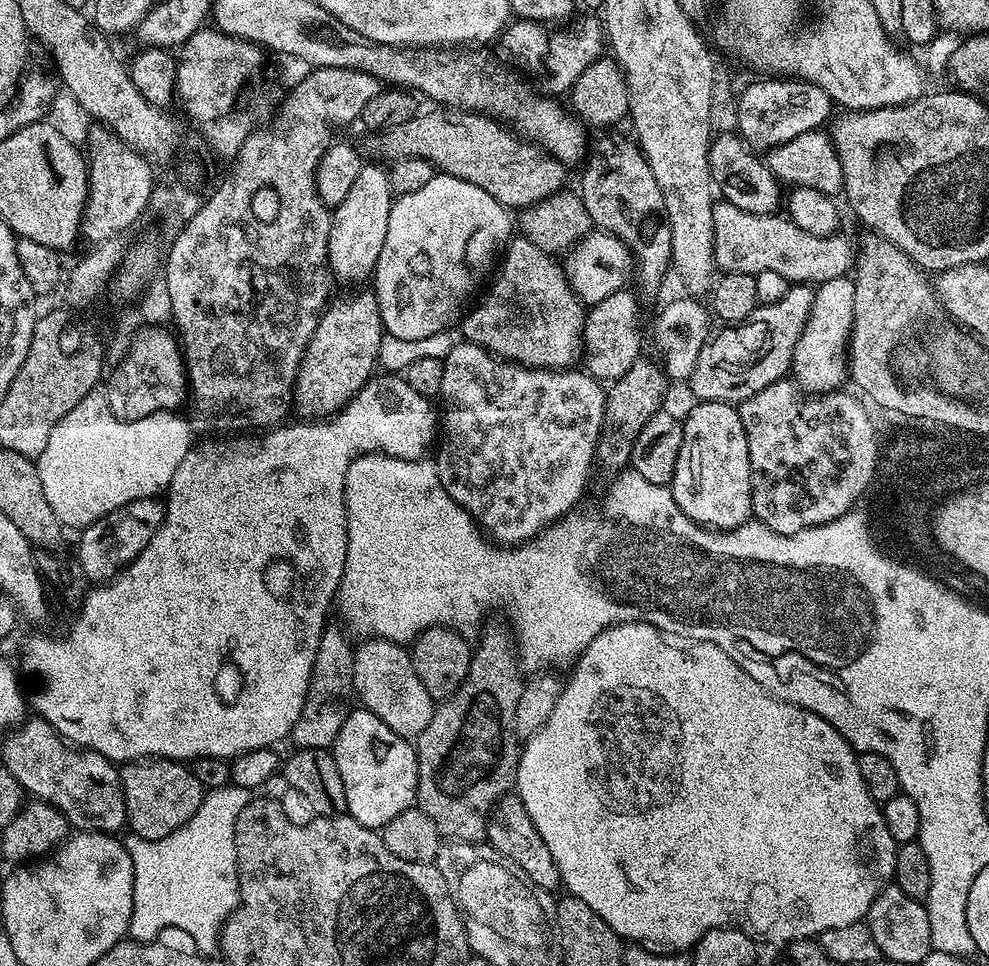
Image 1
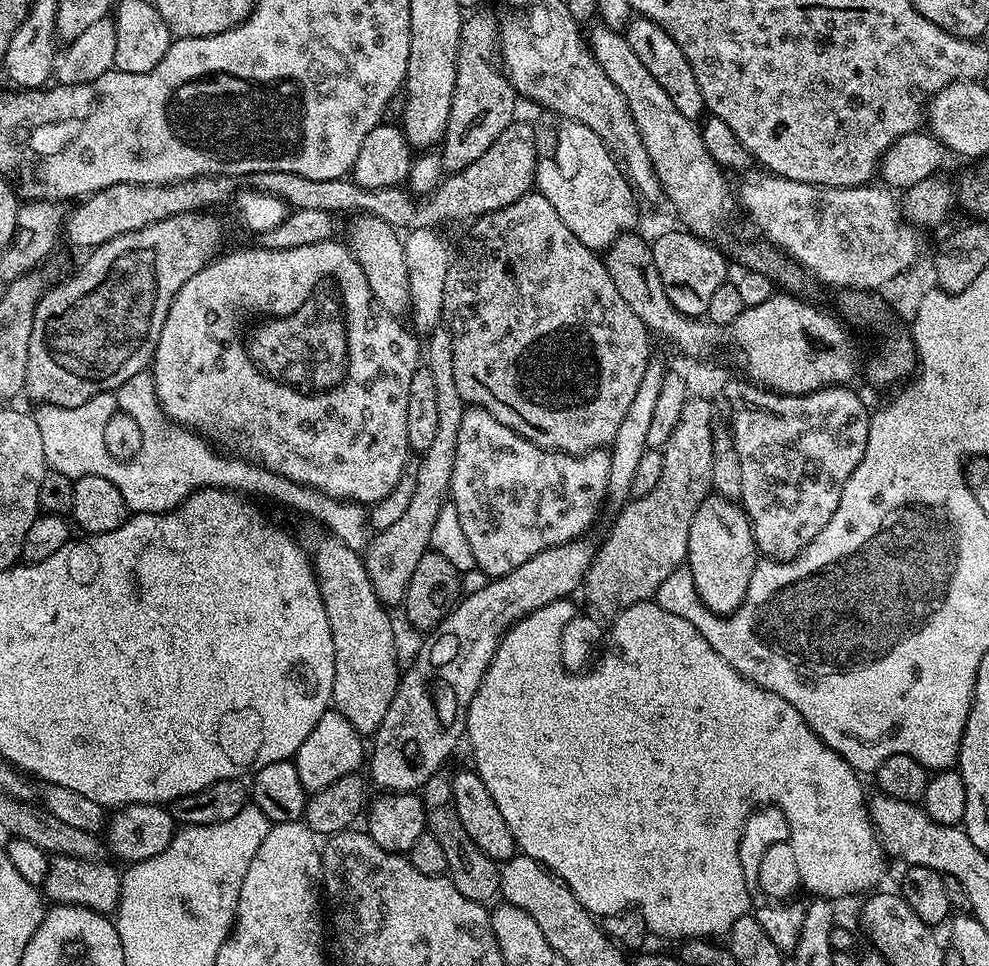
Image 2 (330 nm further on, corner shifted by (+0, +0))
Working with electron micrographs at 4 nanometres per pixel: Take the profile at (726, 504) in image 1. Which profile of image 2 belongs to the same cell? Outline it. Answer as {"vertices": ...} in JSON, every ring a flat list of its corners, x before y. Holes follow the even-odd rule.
{"vertices":[[709,494,690,522,686,561,687,571,696,583,695,591,701,601,720,614,728,614,739,608,757,563,758,549,747,512,735,500]]}

